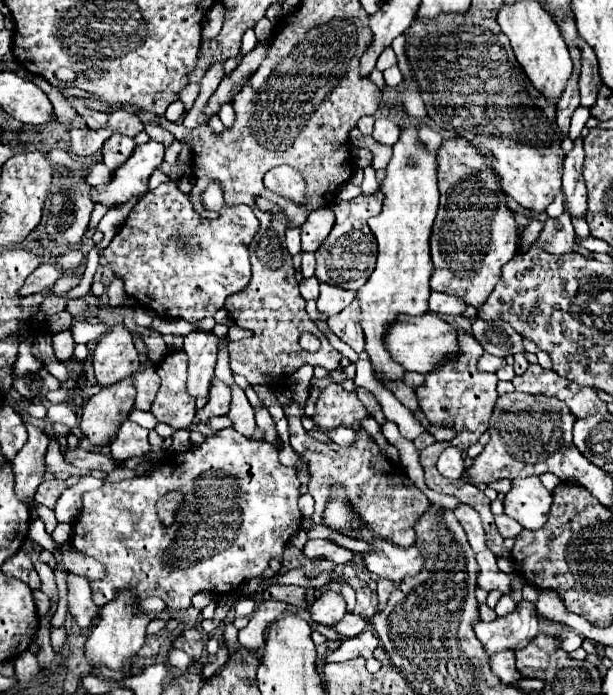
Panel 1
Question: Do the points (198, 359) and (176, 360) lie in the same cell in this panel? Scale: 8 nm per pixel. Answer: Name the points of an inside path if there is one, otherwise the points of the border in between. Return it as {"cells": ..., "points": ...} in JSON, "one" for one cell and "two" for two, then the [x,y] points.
{"cells":"two","points":[[183,350],[187,354],[187,357],[189,357],[188,377],[186,380],[186,392],[190,395],[190,398],[193,398],[195,400]]}

